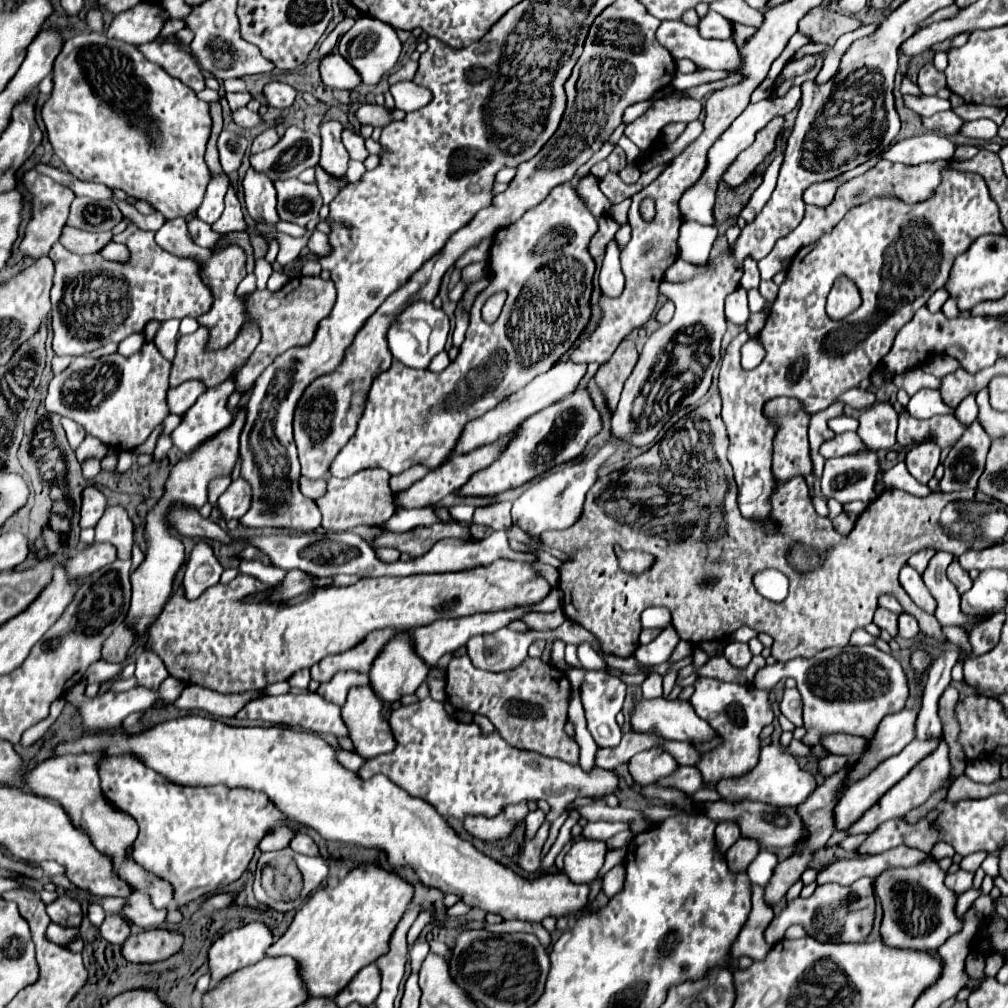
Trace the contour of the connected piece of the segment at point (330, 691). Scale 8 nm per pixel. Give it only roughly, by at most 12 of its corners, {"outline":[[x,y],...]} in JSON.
{"outline":[[339,671],[317,693],[341,705],[351,685],[369,685],[369,677]]}

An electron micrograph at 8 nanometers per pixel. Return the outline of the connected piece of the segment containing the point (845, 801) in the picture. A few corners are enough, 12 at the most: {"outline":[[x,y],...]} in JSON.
{"outline":[[911,741],[853,783],[833,809],[845,831],[871,809],[937,741]]}

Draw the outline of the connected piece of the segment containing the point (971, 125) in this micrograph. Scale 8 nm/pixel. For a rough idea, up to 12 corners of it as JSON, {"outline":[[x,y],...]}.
{"outline":[[991,119],[965,121],[959,131],[965,137],[989,141],[997,137]]}

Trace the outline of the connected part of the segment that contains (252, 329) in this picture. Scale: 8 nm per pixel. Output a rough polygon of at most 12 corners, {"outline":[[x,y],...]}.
{"outline":[[247,321],[223,349],[207,349],[209,329],[179,337],[169,383],[225,381],[261,339]]}

